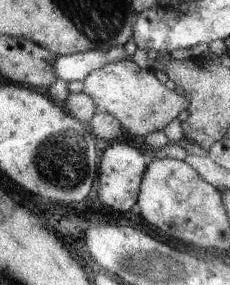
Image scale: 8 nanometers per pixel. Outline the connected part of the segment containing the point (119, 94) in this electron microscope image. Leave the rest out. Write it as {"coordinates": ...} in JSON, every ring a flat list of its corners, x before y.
{"coordinates":[[128,59,110,61,102,69,92,71,84,79,83,85,82,92,94,99,99,112,110,113,120,123,123,131,136,137,146,137,154,131,162,131,170,121,174,121,184,109,189,107,182,95,170,91,152,73,151,67,148,71,140,69,136,63,130,63]]}

